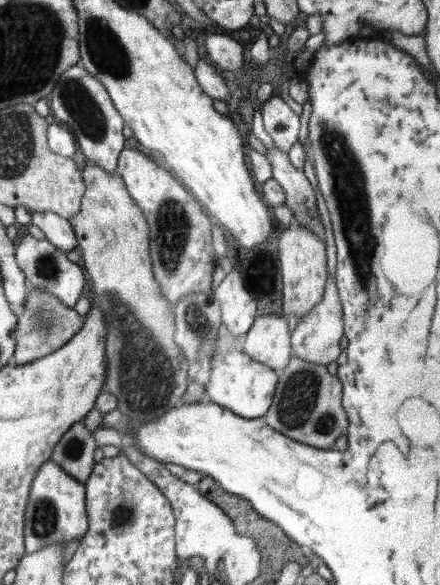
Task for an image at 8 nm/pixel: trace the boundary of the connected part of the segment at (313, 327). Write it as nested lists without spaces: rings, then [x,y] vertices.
[[[328,274],[325,291],[319,303],[298,320],[297,327],[291,333],[292,354],[307,362],[327,366],[341,354],[344,347],[344,324],[342,305],[338,295],[336,281]]]

